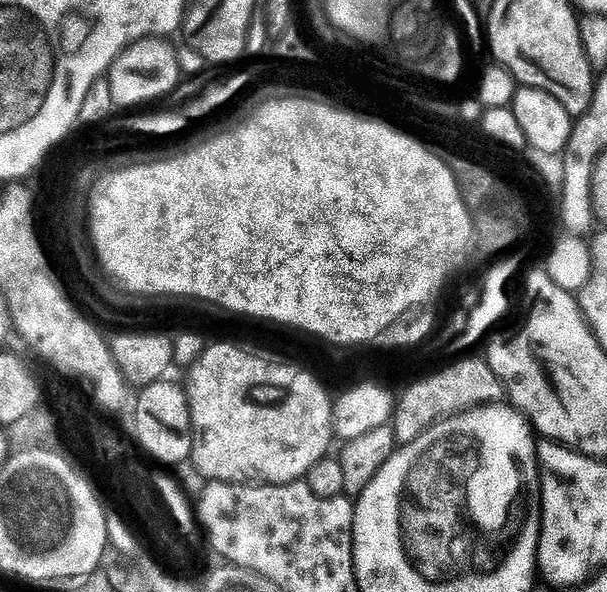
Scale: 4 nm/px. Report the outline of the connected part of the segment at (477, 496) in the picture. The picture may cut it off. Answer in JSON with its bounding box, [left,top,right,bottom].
[471,408,538,528]

